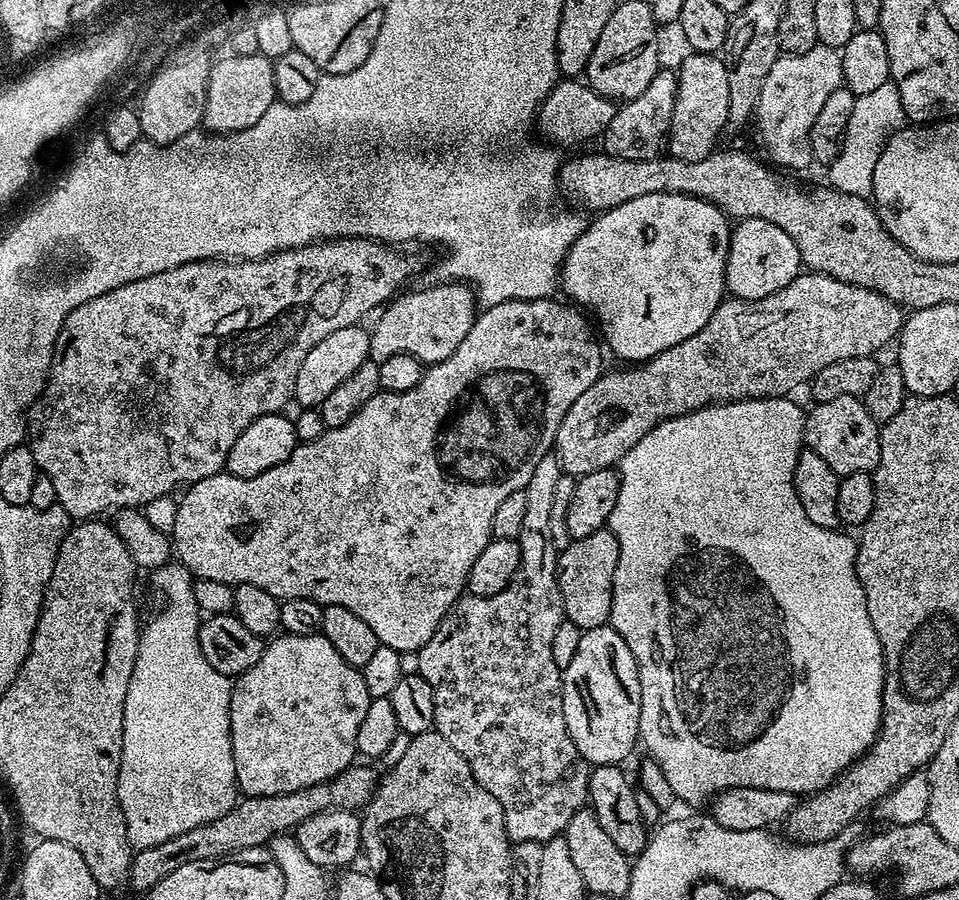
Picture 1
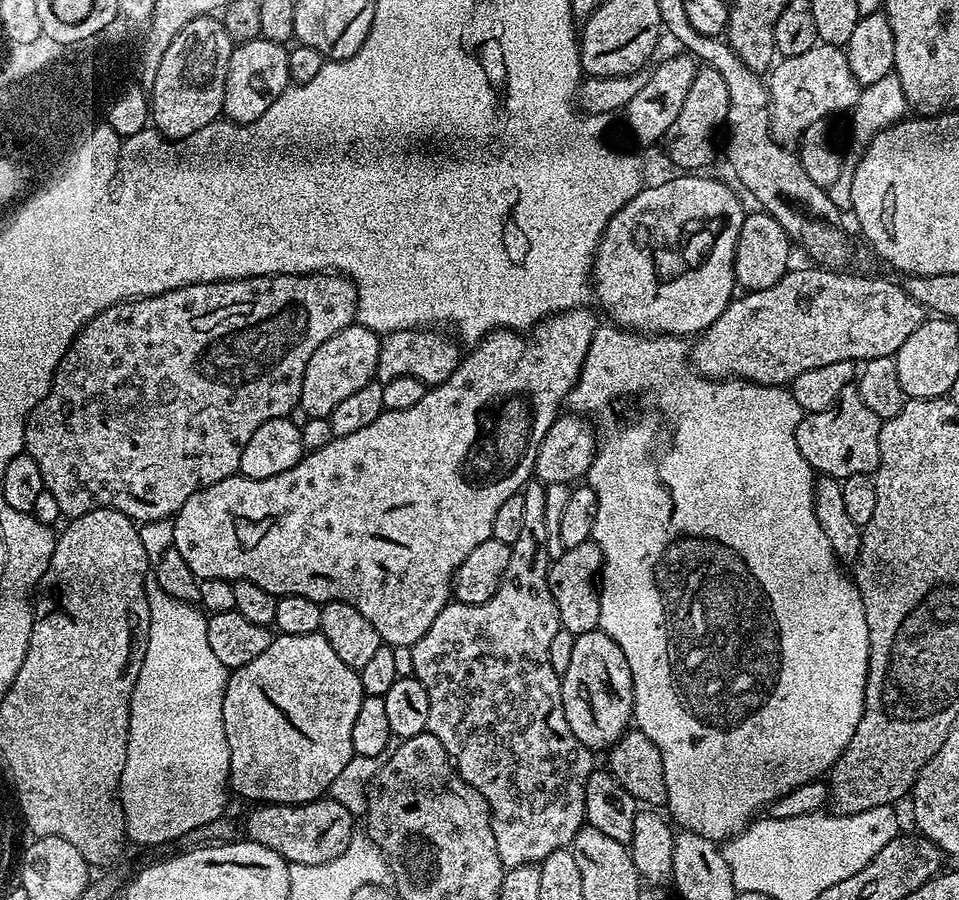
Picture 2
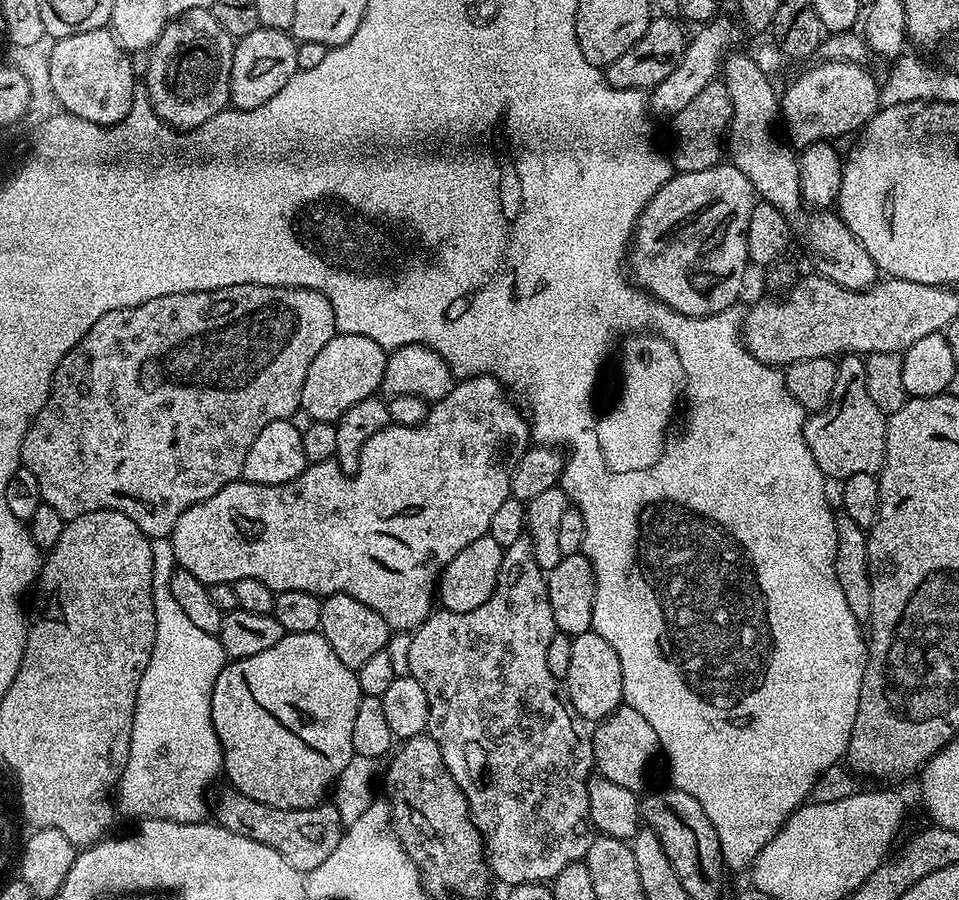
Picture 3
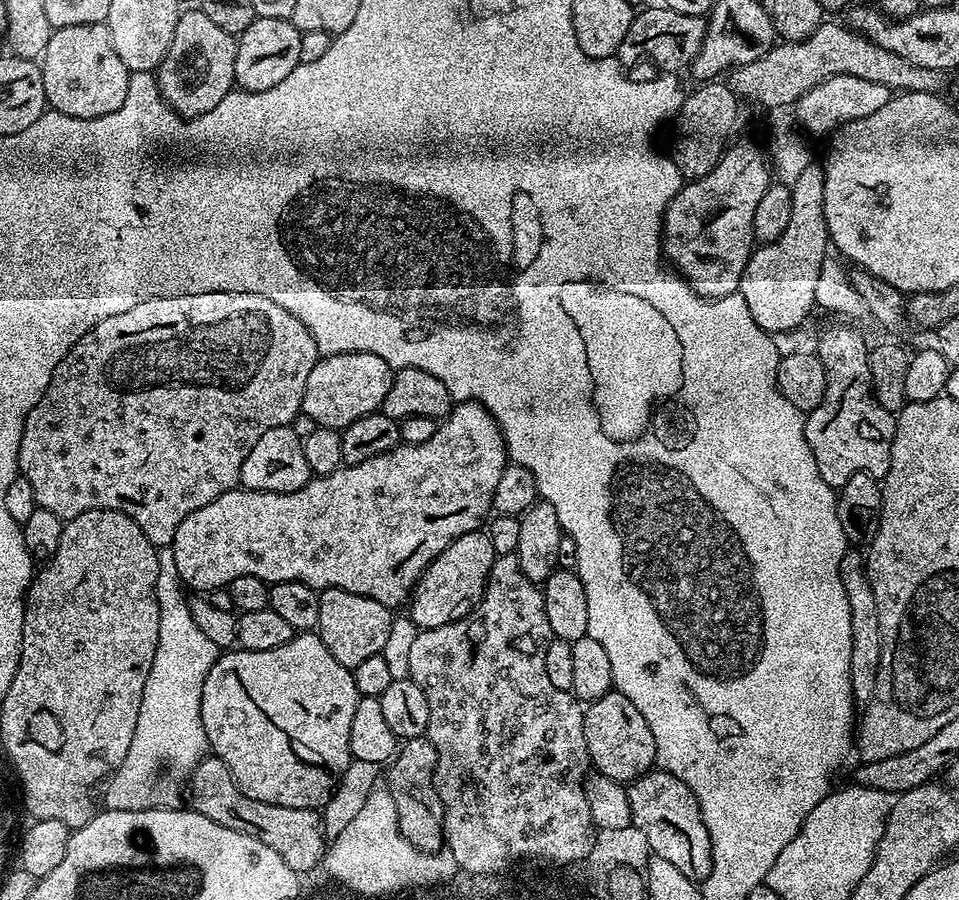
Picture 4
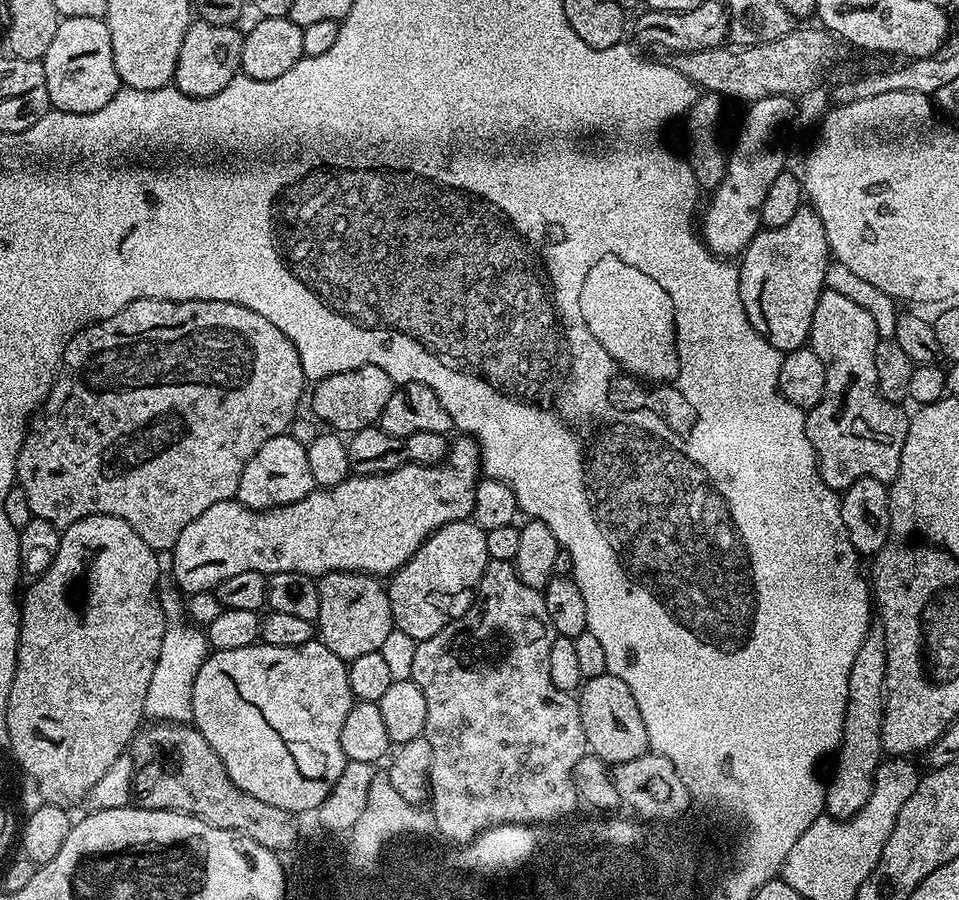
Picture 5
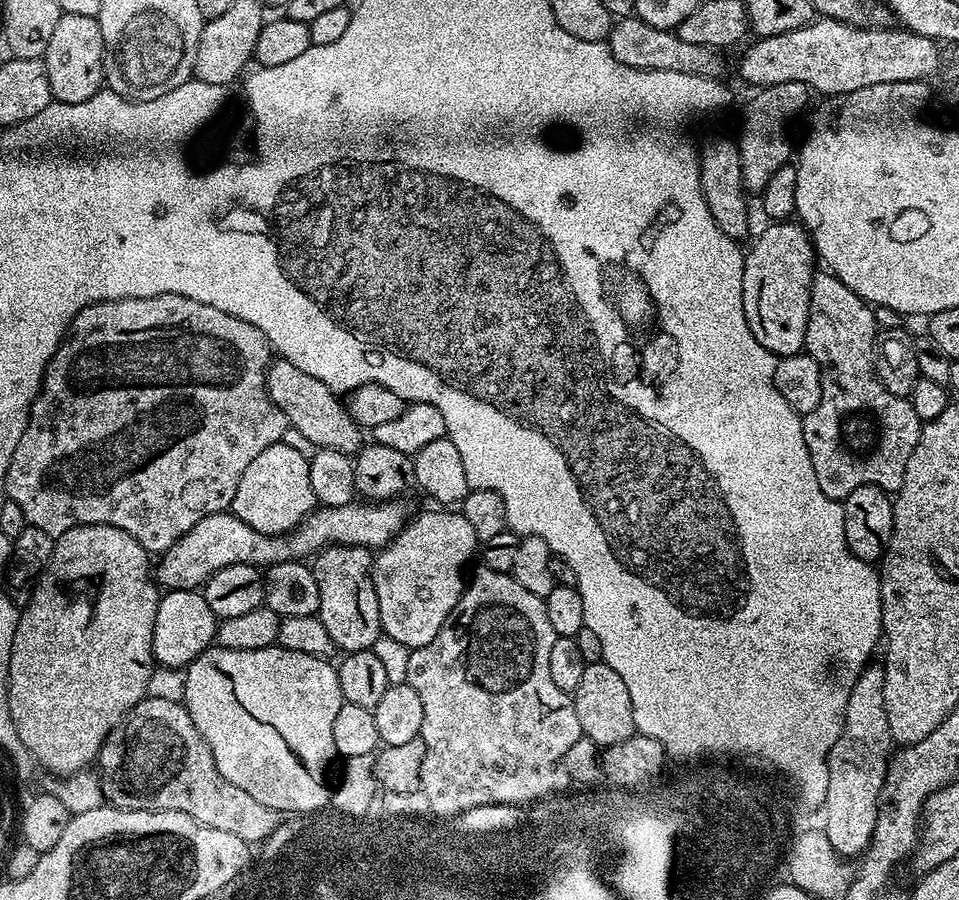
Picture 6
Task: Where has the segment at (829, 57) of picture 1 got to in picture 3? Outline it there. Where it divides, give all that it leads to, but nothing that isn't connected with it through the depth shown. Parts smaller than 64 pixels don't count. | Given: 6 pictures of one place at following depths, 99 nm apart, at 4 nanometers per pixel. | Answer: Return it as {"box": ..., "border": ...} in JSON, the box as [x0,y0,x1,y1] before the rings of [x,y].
{"box":[780,59,881,146],"border":[[[825,59],[819,63],[806,69],[801,76],[794,77],[780,96],[782,124],[787,139],[796,146],[844,136],[847,132],[855,133],[881,107],[880,84],[867,72],[867,67],[846,60]]]}

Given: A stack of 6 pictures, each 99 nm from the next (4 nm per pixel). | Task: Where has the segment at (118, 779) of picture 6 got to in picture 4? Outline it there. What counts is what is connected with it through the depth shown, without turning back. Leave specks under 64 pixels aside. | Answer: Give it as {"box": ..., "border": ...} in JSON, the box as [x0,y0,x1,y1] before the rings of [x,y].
{"box":[190,754,326,874],"border":[[[211,754],[205,755],[200,765],[192,771],[190,792],[191,788],[191,811],[210,818],[210,822],[218,822],[218,826],[226,826],[226,830],[238,830],[238,834],[250,834],[250,838],[258,838],[262,846],[270,846],[270,850],[274,850],[274,854],[278,854],[278,858],[282,858],[282,862],[286,862],[286,866],[290,866],[294,872],[307,874],[319,866],[326,851],[326,836],[324,840],[326,824],[317,809],[274,806],[270,802],[258,802],[254,798],[246,798],[246,794],[242,794],[242,790],[234,782],[226,762]]]}

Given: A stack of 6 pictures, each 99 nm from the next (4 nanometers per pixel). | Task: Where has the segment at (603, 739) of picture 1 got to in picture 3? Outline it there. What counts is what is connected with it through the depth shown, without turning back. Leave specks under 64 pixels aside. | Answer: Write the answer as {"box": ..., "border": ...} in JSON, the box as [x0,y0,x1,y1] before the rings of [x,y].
{"box":[566,631,622,722],"border":[[[591,631],[572,637],[570,670],[566,681],[566,700],[577,717],[585,716],[591,722],[607,719],[622,704],[622,662],[614,654],[614,646],[598,633]]]}

